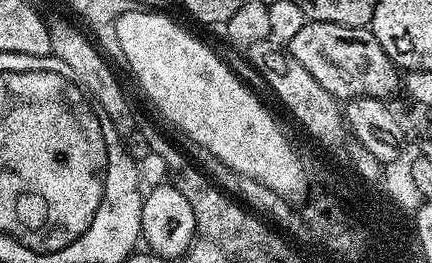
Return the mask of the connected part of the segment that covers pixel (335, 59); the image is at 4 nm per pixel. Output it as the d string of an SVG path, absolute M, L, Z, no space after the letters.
M312 20L289 42L289 51L329 94L333 94L340 102L356 100L358 96L369 96L378 100L387 100L395 91L401 88L401 72L395 63L387 57L385 50L381 50L381 42L371 33L370 27L354 28L353 26L341 26L337 22L317 22Z

